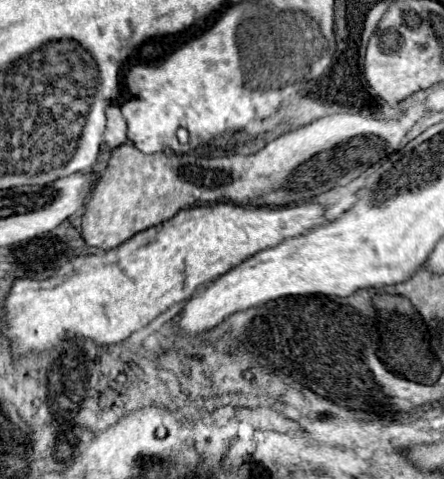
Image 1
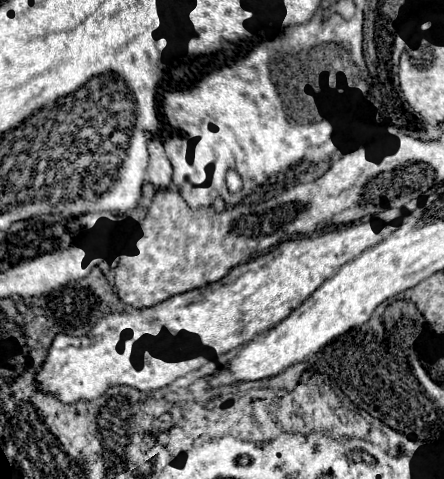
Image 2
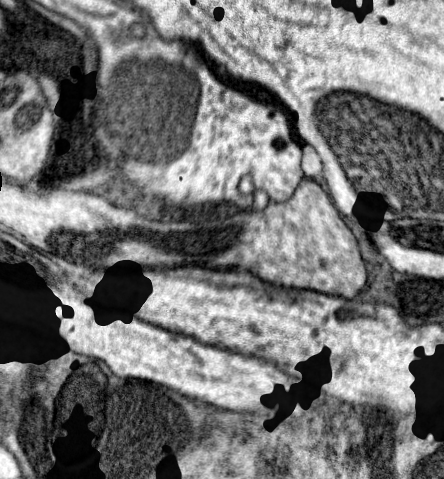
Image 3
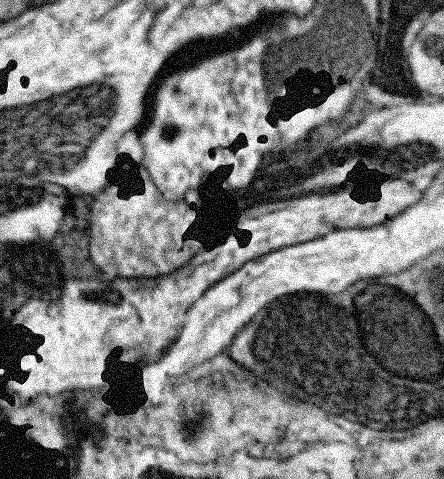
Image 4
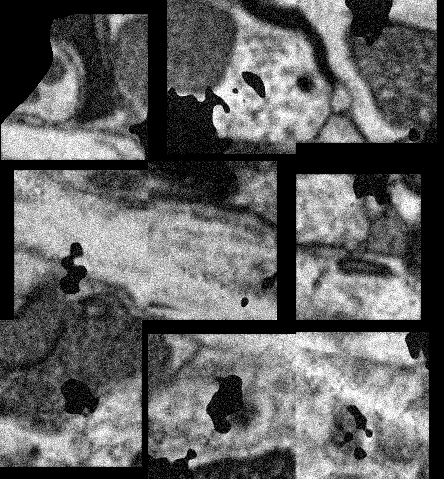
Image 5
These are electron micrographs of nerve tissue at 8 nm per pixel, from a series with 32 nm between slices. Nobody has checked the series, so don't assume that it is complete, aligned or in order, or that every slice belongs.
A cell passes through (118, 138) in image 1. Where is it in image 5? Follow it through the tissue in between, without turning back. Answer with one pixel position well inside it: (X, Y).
(340, 102)

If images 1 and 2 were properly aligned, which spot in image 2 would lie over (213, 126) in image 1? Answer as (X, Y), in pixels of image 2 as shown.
(264, 164)

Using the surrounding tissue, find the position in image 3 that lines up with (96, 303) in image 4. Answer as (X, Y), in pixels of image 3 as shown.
(364, 323)

